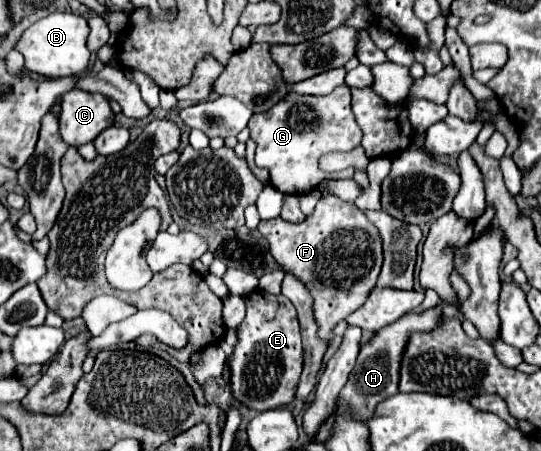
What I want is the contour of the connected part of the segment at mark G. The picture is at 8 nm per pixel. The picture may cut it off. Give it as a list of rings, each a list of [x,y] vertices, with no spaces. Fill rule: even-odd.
[[[349,87],[335,89],[331,95],[299,95],[289,91],[273,109],[257,113],[249,119],[251,139],[257,143],[255,163],[271,173],[269,183],[281,193],[309,193],[327,177],[353,177],[355,169],[343,169],[339,173],[327,175],[319,169],[317,161],[329,151],[351,151],[361,143],[361,129],[351,111],[351,91]]]

